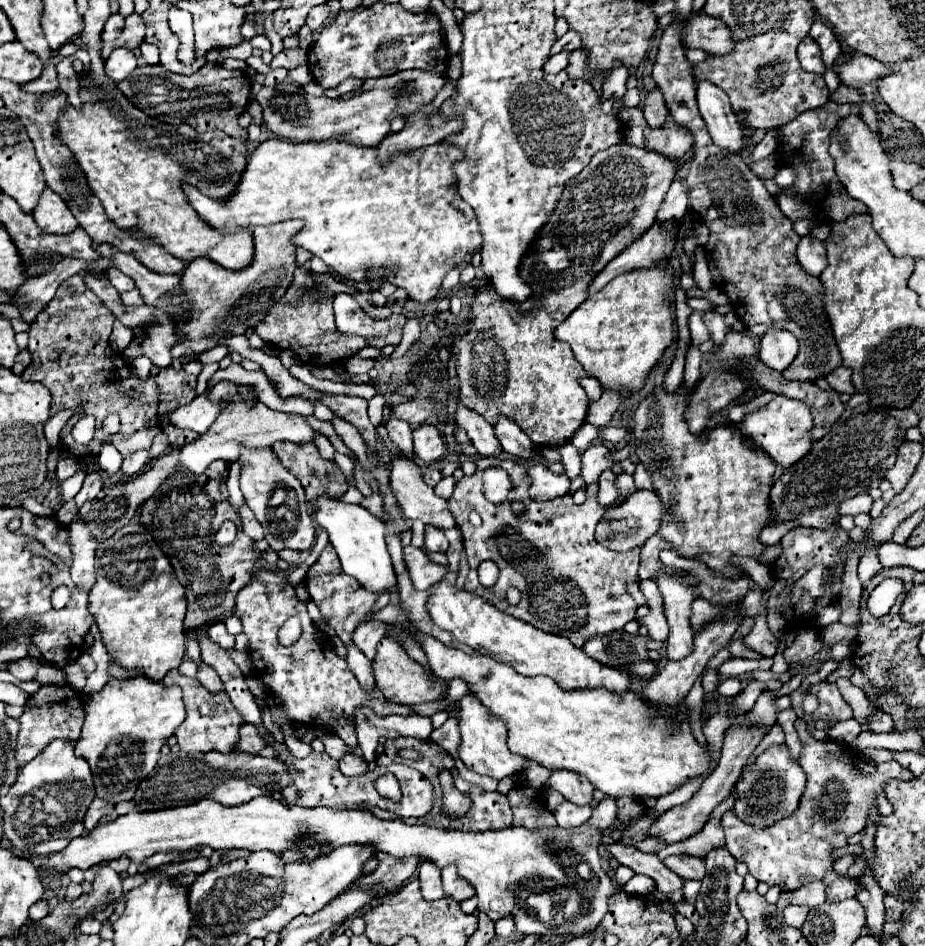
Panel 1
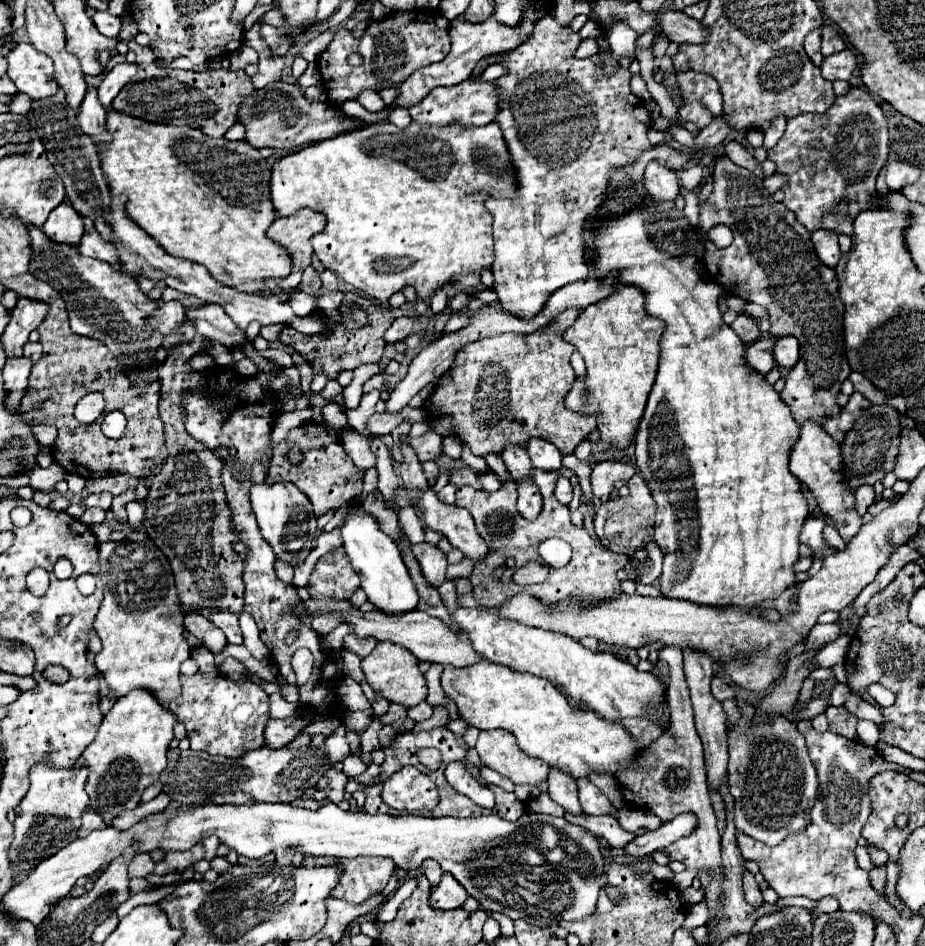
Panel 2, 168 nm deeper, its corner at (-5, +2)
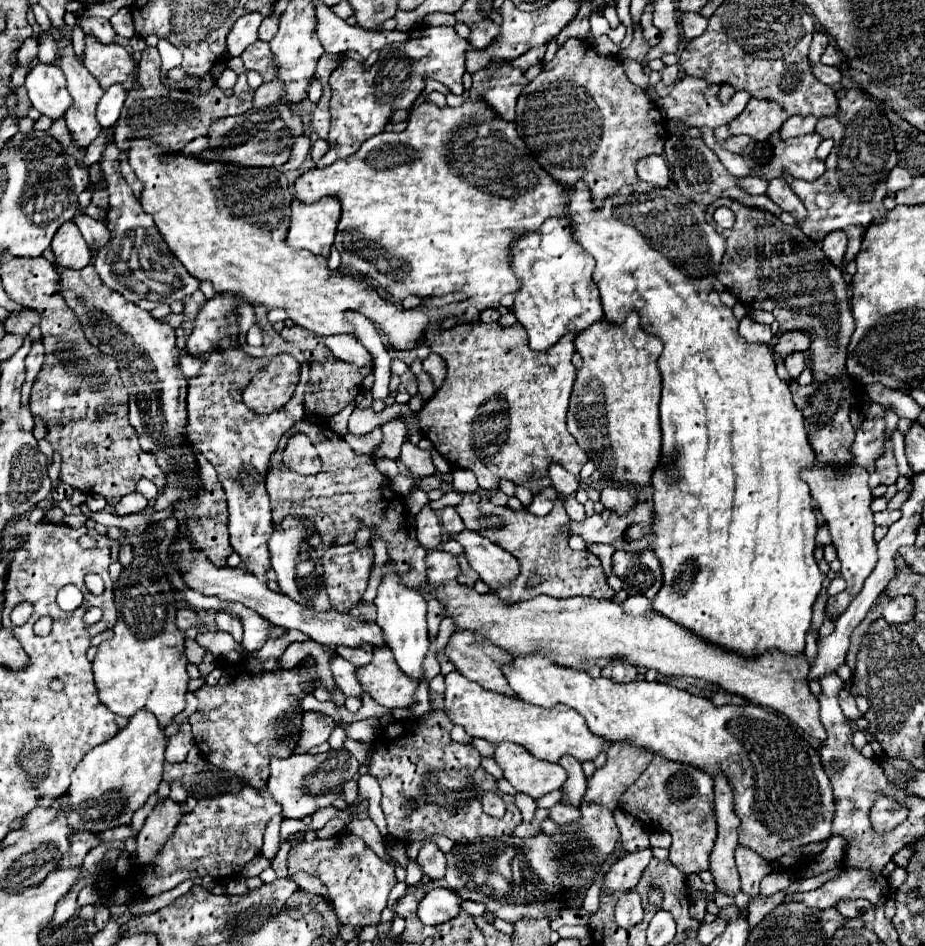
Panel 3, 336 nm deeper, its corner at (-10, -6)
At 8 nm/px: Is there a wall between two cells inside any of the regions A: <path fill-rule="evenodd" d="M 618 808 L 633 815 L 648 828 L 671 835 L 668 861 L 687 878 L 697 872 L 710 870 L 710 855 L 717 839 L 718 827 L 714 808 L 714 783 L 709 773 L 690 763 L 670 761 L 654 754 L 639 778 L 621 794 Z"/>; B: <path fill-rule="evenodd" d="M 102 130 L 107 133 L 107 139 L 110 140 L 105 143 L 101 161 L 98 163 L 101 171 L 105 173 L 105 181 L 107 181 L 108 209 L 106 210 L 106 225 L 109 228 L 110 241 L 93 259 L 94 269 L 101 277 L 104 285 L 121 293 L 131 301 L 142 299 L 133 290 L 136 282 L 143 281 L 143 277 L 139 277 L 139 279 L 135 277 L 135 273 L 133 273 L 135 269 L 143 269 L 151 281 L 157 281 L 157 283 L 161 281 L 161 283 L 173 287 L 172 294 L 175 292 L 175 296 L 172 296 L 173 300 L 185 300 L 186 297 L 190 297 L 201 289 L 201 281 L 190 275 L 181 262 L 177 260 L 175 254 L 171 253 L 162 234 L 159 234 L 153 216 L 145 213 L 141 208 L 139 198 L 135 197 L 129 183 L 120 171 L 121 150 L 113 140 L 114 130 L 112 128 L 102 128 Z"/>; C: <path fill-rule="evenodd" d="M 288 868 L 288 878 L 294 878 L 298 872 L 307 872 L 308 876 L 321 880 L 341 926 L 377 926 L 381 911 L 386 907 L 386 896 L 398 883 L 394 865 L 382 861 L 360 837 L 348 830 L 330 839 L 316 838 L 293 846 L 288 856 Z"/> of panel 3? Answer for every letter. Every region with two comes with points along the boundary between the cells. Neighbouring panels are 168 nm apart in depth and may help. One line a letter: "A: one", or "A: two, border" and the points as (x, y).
A: one
B: one
C: one

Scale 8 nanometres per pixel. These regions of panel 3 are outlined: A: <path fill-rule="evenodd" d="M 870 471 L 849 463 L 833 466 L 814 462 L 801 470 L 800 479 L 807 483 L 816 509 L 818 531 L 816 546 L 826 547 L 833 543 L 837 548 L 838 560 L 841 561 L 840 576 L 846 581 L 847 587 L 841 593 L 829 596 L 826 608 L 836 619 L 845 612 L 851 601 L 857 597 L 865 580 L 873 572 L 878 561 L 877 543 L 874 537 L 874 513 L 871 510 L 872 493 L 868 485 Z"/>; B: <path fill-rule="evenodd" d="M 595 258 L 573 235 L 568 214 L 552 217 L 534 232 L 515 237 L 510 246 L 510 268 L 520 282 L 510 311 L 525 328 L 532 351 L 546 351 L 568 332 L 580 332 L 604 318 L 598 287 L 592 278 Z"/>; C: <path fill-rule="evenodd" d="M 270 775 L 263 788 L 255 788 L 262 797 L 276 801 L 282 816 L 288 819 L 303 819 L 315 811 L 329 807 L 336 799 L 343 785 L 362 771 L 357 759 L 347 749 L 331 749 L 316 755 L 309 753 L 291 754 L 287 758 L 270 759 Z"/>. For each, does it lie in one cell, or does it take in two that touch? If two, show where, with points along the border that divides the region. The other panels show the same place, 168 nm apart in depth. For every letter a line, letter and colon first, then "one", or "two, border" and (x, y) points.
A: two, border (816, 510), (822, 515), (832, 542)
B: one
C: one

